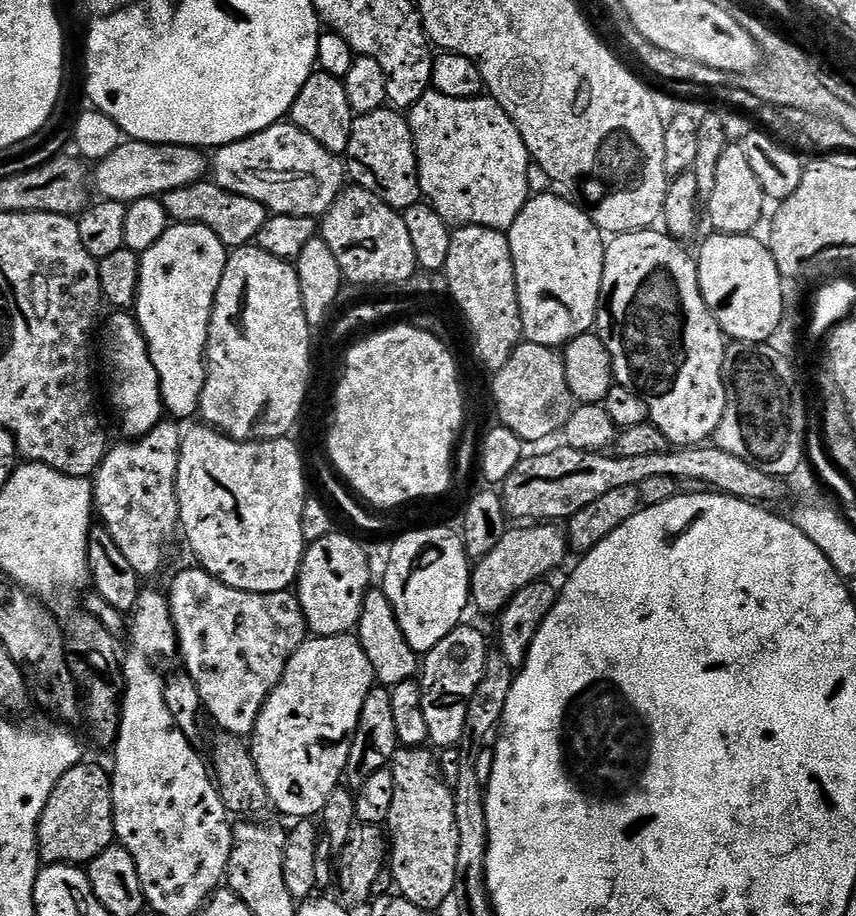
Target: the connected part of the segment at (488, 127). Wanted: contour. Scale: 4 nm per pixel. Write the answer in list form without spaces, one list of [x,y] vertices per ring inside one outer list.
[[[430,90],[426,94],[422,94],[422,98],[418,98],[418,102],[414,102],[412,108],[407,109],[406,115],[410,126],[410,134],[414,138],[414,150],[418,158],[421,197],[431,204],[434,210],[438,210],[438,214],[442,214],[442,218],[447,220],[449,225],[463,226],[473,224],[483,228],[499,228],[501,230],[511,228],[514,218],[518,218],[518,214],[526,206],[528,199],[530,199],[530,193],[527,188],[527,168],[530,163],[530,157],[526,150],[526,142],[522,142],[522,134],[518,134],[518,126],[514,126],[514,122],[506,114],[506,110],[502,110],[502,106],[498,106],[496,100],[484,94],[477,96],[475,100],[467,100],[466,98],[446,98],[446,94]]]

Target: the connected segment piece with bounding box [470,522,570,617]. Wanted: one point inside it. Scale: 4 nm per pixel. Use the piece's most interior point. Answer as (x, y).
(526, 553)

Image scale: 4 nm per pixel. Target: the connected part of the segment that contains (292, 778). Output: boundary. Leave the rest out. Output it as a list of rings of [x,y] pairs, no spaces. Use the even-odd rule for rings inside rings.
[[[355,635],[312,636],[290,658],[278,686],[260,711],[250,737],[250,749],[268,791],[271,807],[291,818],[312,818],[323,813],[334,790],[341,787],[344,768],[350,758],[352,735],[358,730],[366,694],[376,684],[376,675]]]

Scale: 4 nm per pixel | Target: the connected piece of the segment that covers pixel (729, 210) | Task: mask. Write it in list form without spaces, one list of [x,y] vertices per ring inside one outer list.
[[[730,142],[718,158],[718,170],[714,174],[714,190],[706,197],[706,220],[712,223],[711,231],[721,236],[747,236],[755,233],[764,216],[766,197],[762,182],[746,159],[743,143]]]

